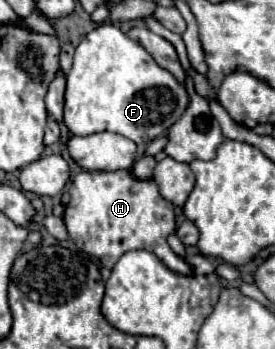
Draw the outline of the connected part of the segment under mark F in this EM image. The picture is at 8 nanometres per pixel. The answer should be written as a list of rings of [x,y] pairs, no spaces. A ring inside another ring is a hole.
[[[102,23],[90,31],[74,51],[74,65],[66,77],[66,105],[64,105],[64,123],[72,135],[92,135],[100,131],[112,131],[132,139],[136,145],[144,145],[164,135],[186,111],[188,93],[174,75],[162,69],[154,57],[136,41],[126,37],[116,25]]]

